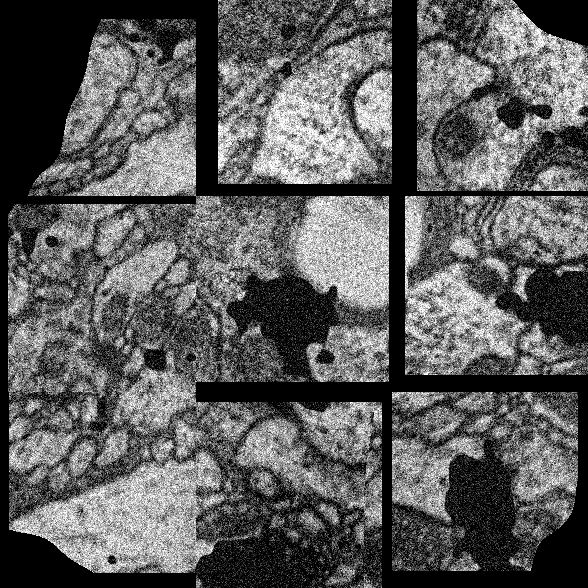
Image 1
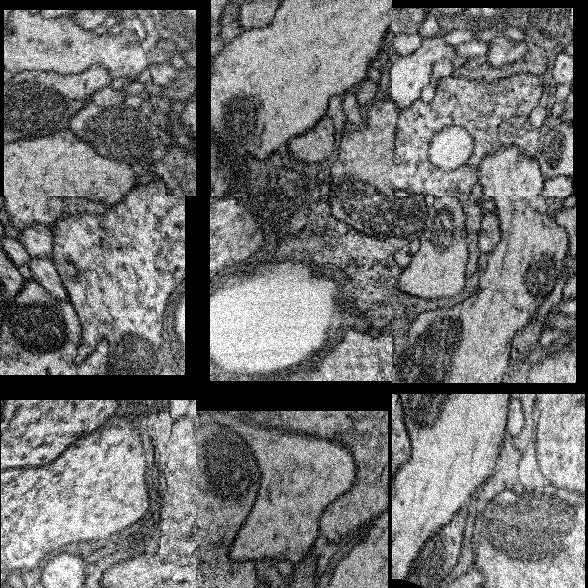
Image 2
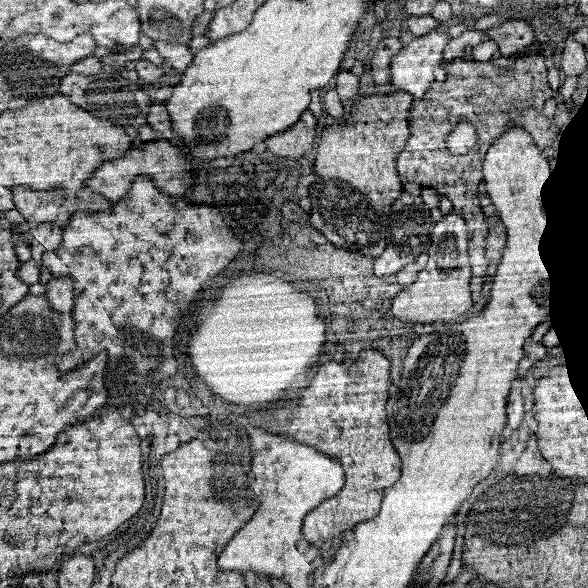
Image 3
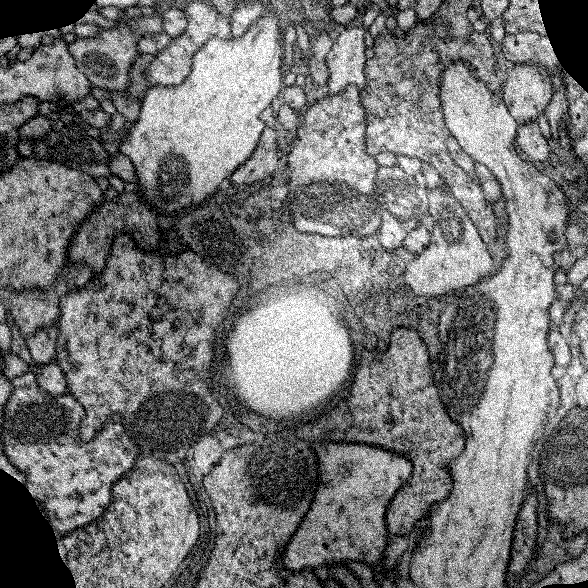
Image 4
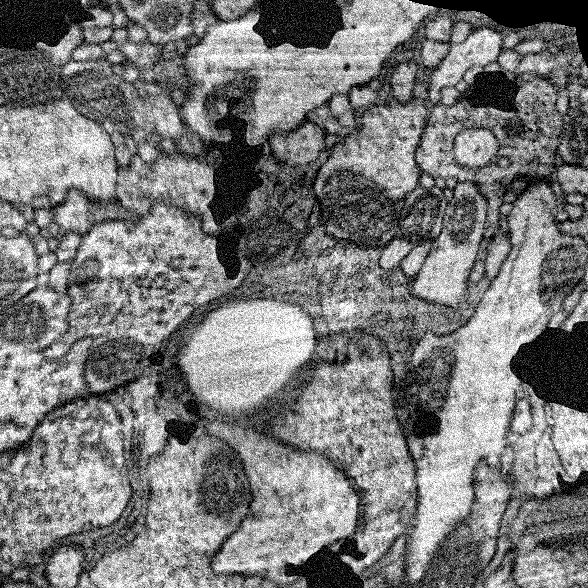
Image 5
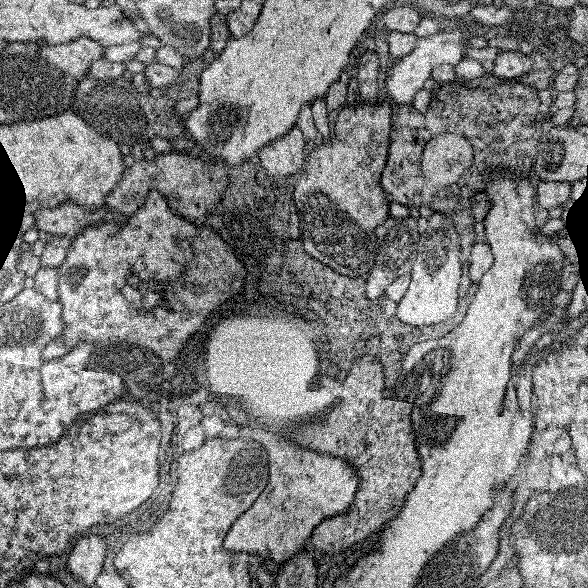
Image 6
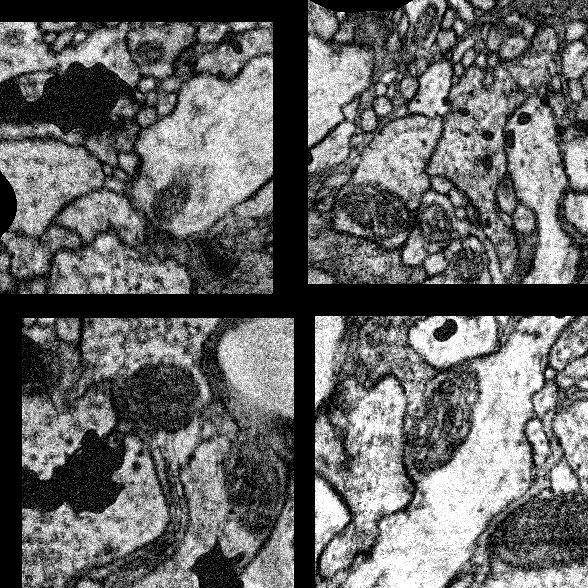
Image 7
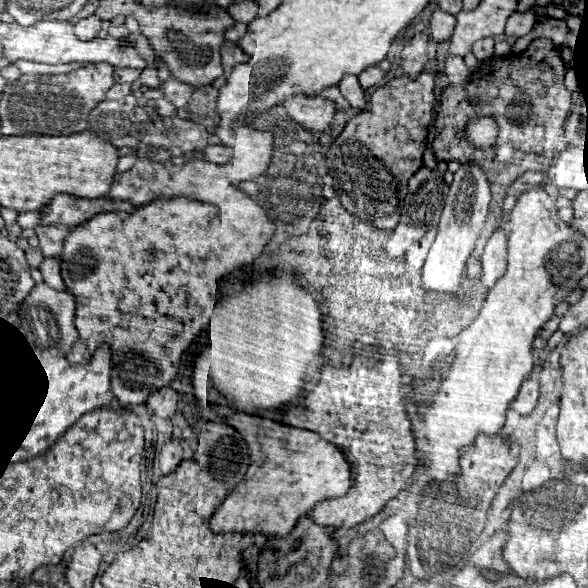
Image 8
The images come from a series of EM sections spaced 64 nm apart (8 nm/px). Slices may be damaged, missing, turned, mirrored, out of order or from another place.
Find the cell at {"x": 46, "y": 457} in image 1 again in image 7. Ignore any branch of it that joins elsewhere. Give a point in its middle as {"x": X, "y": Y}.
{"x": 435, "y": 84}

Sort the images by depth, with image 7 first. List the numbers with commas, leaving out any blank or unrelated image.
7, 4, 3, 2, 6, 5, 8, 1

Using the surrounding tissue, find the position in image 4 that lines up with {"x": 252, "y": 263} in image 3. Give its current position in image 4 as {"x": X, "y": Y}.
{"x": 255, "y": 287}

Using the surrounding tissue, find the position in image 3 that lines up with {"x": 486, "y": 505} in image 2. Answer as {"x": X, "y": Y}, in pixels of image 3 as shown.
{"x": 482, "y": 498}

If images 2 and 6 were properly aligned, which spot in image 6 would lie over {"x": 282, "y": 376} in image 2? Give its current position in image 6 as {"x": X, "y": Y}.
{"x": 301, "y": 427}

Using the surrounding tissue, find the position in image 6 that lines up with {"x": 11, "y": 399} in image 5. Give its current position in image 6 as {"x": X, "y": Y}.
{"x": 45, "y": 399}

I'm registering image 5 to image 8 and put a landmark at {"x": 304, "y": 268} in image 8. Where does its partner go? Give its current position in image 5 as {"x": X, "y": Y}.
{"x": 289, "y": 288}

